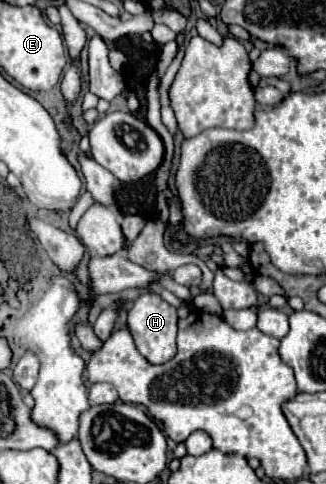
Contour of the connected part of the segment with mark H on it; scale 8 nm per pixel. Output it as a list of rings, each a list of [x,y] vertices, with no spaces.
[[[144,291],[132,305],[132,309],[128,311],[128,327],[132,331],[134,343],[138,347],[138,351],[150,361],[150,363],[164,363],[168,359],[174,357],[176,351],[176,309],[166,303],[158,293],[154,291]]]

